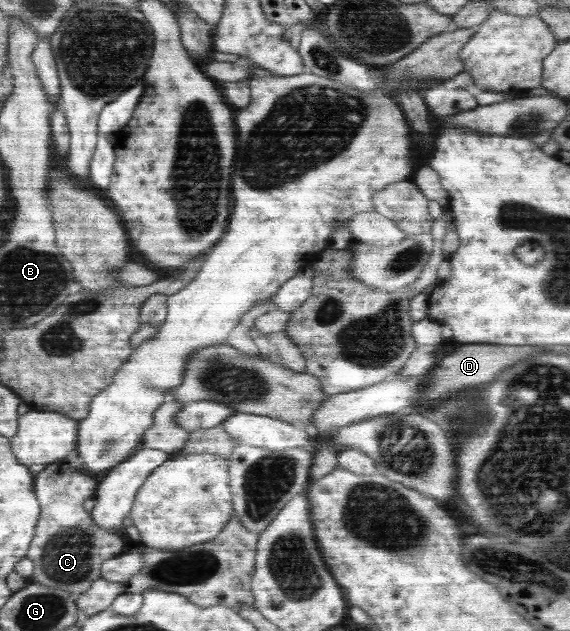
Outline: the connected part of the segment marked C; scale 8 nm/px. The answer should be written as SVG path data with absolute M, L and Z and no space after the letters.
M61 461L46 464L36 475L36 495L43 514L29 546L28 556L34 563L30 581L49 589L69 591L71 596L76 597L85 593L93 581L101 578L104 562L123 553L129 540L122 530L105 530L85 511L83 503L94 497L93 493L101 484L93 474Z

